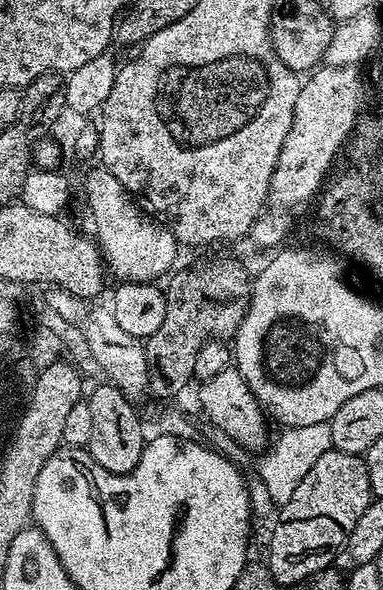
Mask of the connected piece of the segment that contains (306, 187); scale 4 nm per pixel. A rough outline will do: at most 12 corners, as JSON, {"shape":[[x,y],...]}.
{"shape":[[356,67],[302,83],[270,205],[312,201],[363,112]]}

